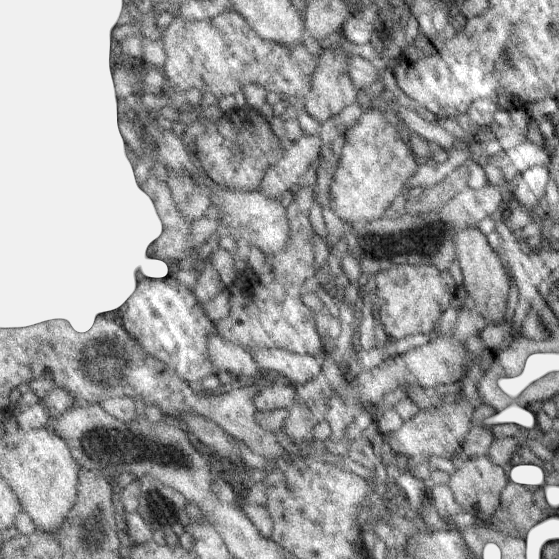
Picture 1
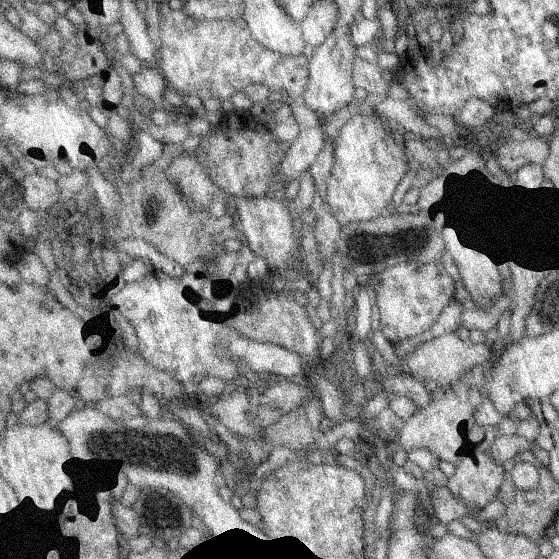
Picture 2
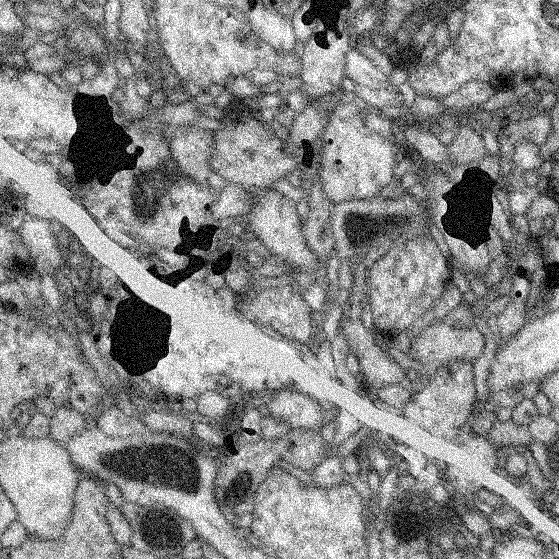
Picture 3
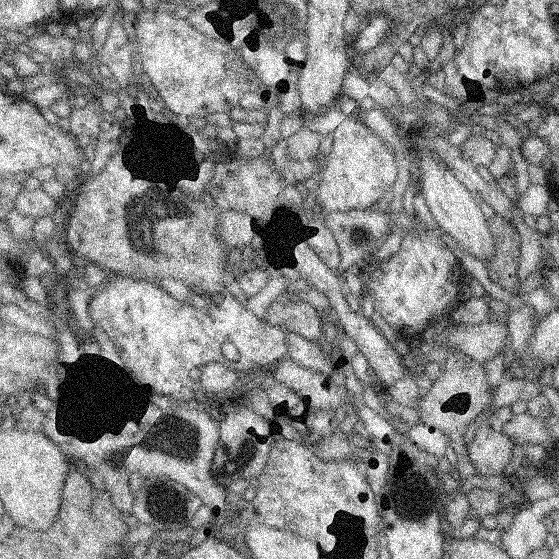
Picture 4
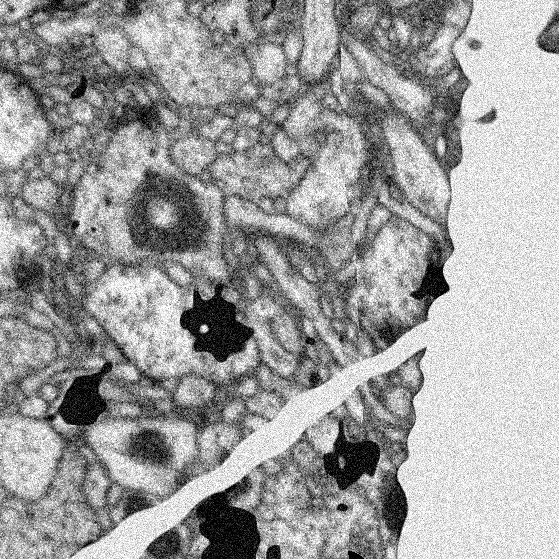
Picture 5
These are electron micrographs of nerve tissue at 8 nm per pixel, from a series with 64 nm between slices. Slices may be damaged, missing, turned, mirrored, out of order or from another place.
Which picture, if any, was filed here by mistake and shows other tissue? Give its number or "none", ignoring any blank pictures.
none

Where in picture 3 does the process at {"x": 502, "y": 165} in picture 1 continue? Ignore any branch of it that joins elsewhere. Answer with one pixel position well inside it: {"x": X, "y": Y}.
{"x": 539, "y": 128}

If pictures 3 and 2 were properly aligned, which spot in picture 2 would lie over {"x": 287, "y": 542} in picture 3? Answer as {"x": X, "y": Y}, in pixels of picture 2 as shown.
{"x": 287, "y": 524}

